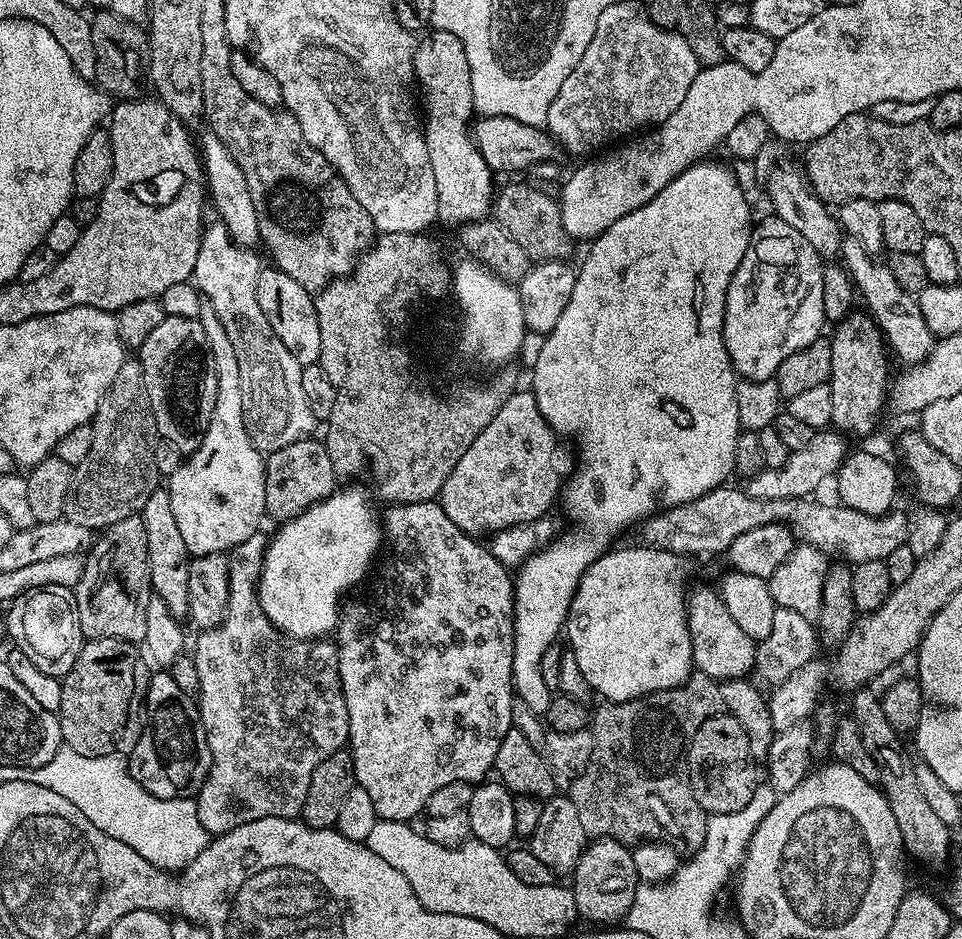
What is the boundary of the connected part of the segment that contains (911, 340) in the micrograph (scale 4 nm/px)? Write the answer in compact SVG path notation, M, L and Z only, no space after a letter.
M848 238L842 244L842 262L848 269L852 283L856 285L856 291L863 307L867 309L876 327L880 329L887 345L896 351L896 356L901 360L901 365L911 366L927 360L932 353L934 337L930 326L926 326L926 318L922 318L922 310L918 306L916 296L913 293L902 290L898 282L894 282L894 274L890 274L887 263L880 264L875 255L867 252L862 242Z

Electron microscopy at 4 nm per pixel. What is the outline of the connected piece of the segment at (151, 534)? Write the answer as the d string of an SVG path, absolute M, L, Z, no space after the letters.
M161 486L146 498L146 506L139 512L142 526L146 526L146 554L150 566L153 593L178 618L188 616L190 602L190 553L186 550L186 542L178 531L178 522L174 519L174 509L170 506L170 494L167 487Z

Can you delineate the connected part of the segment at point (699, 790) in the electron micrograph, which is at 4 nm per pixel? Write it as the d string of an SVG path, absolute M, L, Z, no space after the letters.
M721 714L702 722L686 745L686 763L688 784L704 812L713 816L730 814L734 810L742 810L742 806L754 798L758 764L752 759L750 742L746 742L746 730L742 730L738 718Z

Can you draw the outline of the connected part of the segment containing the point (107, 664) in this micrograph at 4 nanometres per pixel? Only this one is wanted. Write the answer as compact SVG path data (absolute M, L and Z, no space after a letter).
M118 638L89 639L81 648L74 666L62 677L62 706L58 713L62 741L70 750L87 756L114 756L131 753L144 729L144 695L148 689L150 668L140 661L141 649L135 643Z

